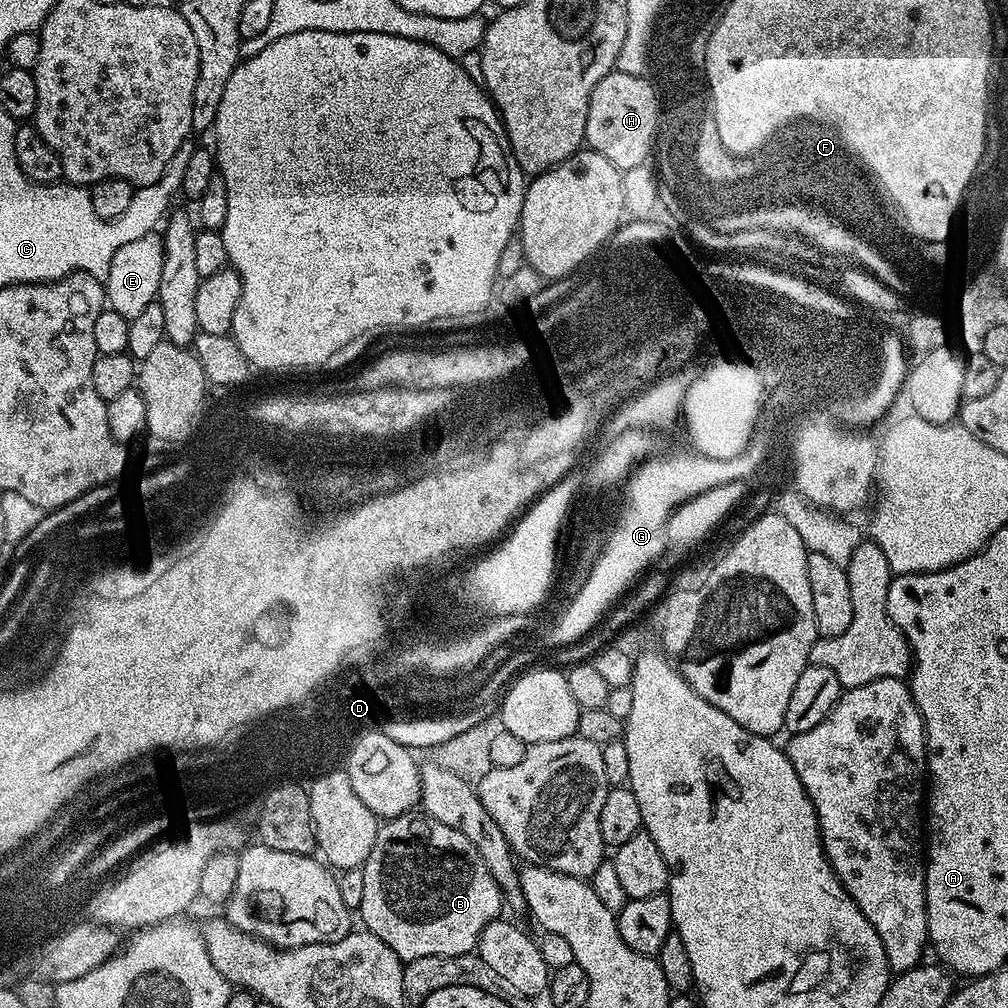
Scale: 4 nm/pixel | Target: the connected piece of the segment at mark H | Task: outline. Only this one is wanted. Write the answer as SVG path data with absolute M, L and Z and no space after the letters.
M615 70L606 74L590 94L584 139L591 151L602 154L621 173L639 164L648 164L657 143L661 101L655 83L644 76Z

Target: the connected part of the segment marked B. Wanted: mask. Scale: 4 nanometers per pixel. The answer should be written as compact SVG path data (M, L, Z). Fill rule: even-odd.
M426 814L416 815L393 816L385 819L377 827L376 841L362 865L364 869L362 902L358 909L360 920L364 923L361 925L378 938L382 938L382 942L386 942L386 946L390 946L390 950L394 950L394 954L398 954L401 962L407 962L414 958L430 958L431 956L461 956L475 949L485 926L501 915L500 907L503 909L506 904L504 893L500 891L498 882L494 882L490 870L486 870L486 862L482 862L478 850L474 850L474 842L470 842L470 838L466 838L466 834L462 834L462 830L454 830L450 826L442 826L442 822L438 822Z

